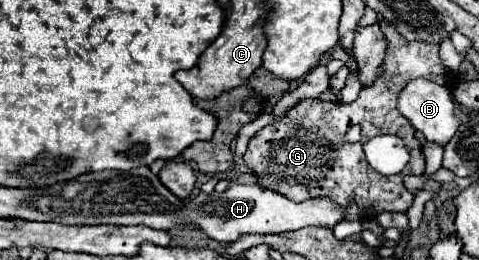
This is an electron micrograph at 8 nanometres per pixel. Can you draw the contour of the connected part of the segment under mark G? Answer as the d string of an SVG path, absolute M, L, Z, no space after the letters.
M382 22L380 28L388 38L388 52L386 52L386 58L382 62L384 70L378 74L378 78L372 84L368 84L360 90L360 96L352 104L324 102L324 100L302 100L300 104L296 104L288 112L288 122L278 122L278 124L266 126L266 128L258 130L256 136L248 142L244 162L246 162L248 168L252 168L252 174L258 178L260 188L280 192L282 196L286 196L292 202L304 202L308 198L330 198L332 202L336 202L342 208L348 208L354 202L360 208L362 216L368 218L368 220L376 220L374 216L378 216L382 212L406 212L412 206L414 194L410 194L404 188L402 178L400 178L400 184L396 184L388 176L382 176L380 172L370 168L368 162L366 162L362 146L354 146L354 144L346 142L346 132L354 124L360 124L362 126L362 142L368 142L370 138L374 138L378 134L396 134L398 138L404 140L406 148L410 152L410 162L406 164L406 168L402 170L400 176L406 176L406 174L420 176L420 174L424 174L424 154L422 154L420 142L414 138L416 130L396 110L396 100L398 100L398 92L404 88L404 84L410 78L422 76L422 72L442 72L442 82L444 82L444 68L442 68L440 58L438 58L438 46L422 44L422 42L406 44L406 40L402 40L402 36L398 36L398 32L392 24Z

